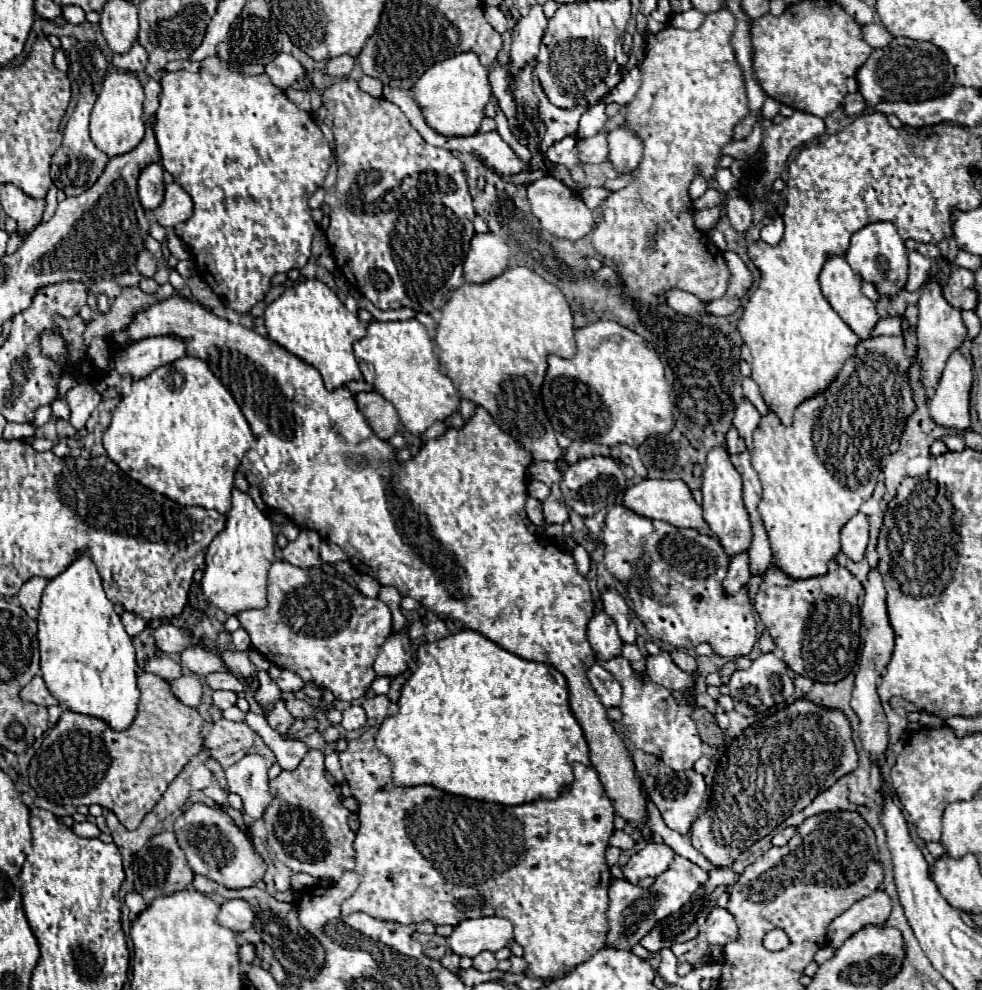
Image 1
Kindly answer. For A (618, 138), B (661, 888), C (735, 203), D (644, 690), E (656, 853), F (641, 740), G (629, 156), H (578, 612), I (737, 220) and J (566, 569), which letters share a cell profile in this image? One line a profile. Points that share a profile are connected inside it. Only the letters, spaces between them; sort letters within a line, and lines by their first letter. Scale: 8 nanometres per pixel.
A G
B
C I
D F
E
H J

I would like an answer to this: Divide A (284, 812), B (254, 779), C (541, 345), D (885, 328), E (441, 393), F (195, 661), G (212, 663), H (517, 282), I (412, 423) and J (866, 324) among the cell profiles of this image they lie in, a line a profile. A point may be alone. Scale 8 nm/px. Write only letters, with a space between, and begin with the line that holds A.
A
B
C H
D
E I
F G
J

